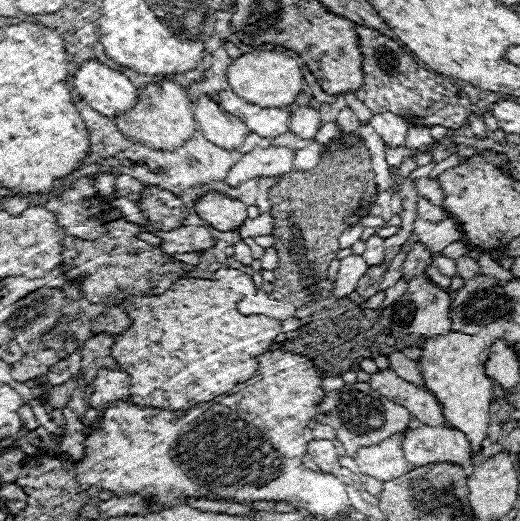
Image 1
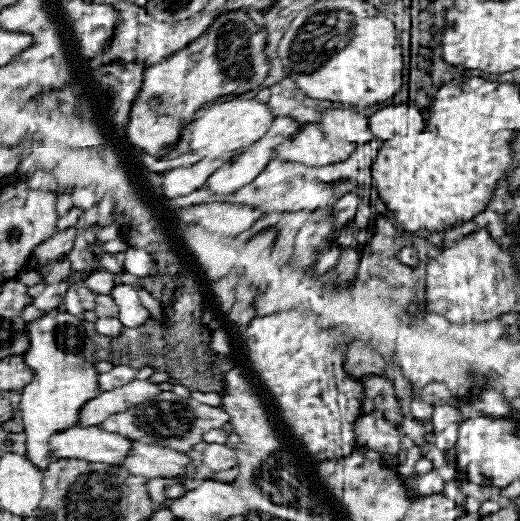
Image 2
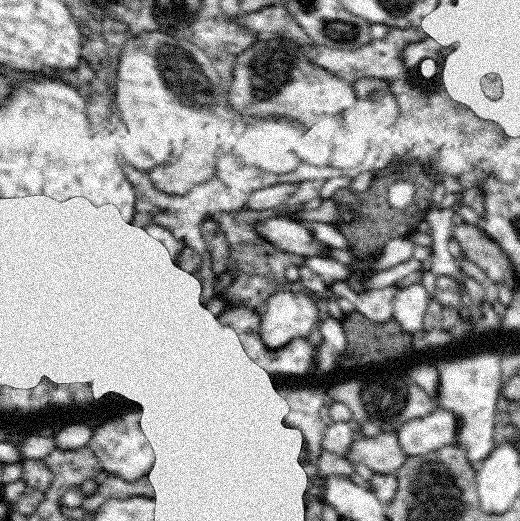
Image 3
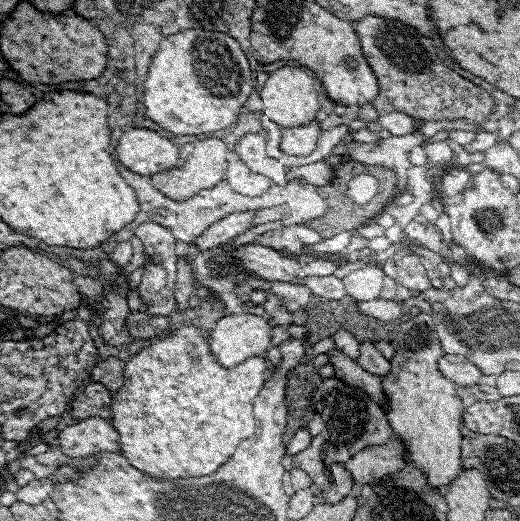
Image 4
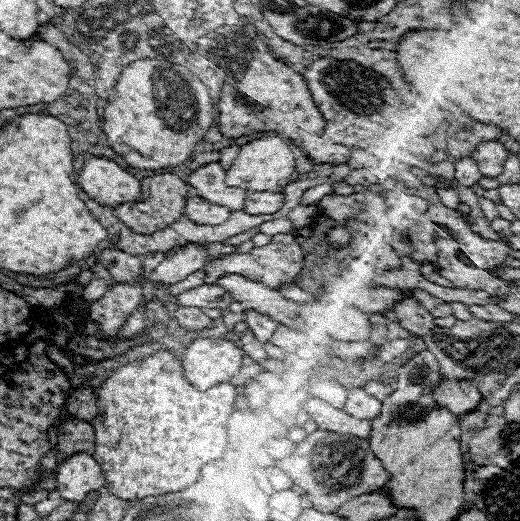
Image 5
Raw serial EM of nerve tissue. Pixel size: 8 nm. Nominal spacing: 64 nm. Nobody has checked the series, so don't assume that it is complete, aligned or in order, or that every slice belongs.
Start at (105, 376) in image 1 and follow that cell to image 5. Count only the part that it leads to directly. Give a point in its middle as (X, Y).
(76, 478)

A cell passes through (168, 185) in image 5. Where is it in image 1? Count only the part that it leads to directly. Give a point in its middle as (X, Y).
(164, 115)

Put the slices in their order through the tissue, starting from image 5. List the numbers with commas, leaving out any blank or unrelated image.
5, 4, 3, 2, 1

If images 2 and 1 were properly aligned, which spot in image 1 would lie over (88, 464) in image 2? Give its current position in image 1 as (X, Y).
(428, 469)

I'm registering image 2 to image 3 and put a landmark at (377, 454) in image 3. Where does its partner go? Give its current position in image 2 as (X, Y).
(170, 464)

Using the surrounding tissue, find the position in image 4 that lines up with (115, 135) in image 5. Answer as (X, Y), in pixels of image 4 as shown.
(156, 107)

